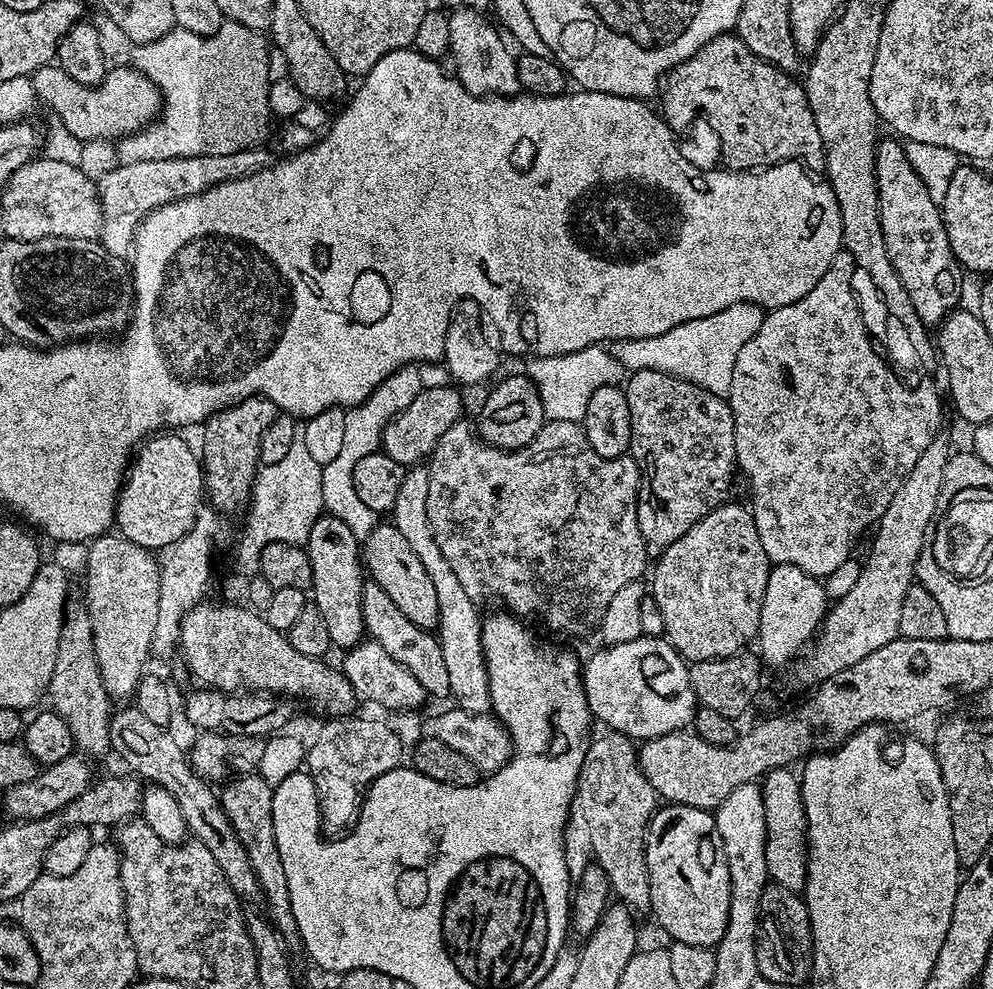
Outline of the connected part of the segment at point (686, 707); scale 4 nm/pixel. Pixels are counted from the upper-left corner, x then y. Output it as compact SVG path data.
M640 635L634 642L622 642L621 645L610 645L601 647L601 652L596 652L593 654L589 660L582 668L582 675L584 678L584 693L588 699L588 709L592 712L593 717L597 721L600 720L605 725L605 729L621 732L622 735L628 736L634 742L643 742L645 740L651 740L653 736L665 736L671 732L679 732L681 730L687 729L689 725L693 723L693 719L696 715L698 709L698 701L696 699L696 691L694 686L690 682L690 674L688 673L688 664L686 663L684 657L678 655L676 649L668 643L667 639L661 638L659 636L642 636Z

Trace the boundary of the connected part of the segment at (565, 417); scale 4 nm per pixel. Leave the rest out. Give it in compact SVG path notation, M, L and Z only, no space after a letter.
M604 346L583 348L557 356L534 356L527 364L526 375L536 384L545 417L558 422L580 424L586 418L586 406L594 390L602 390L602 386L620 386L626 380L622 362L618 362L618 358L614 358L614 354L610 354Z

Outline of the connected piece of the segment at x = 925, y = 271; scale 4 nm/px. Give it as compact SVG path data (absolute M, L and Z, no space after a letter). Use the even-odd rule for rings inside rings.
M881 139L876 146L876 177L878 178L878 194L880 195L880 217L882 218L882 238L886 242L886 254L890 254L890 262L894 266L894 270L898 274L898 278L902 282L902 286L906 286L906 294L910 294L910 302L914 302L914 310L918 310L918 318L922 318L922 322L929 326L938 326L941 322L957 311L960 300L960 287L964 284L965 273L962 271L960 264L954 258L954 250L950 250L950 238L946 238L946 226L942 215L941 205L934 202L934 198L930 198L930 193L926 191L926 186L922 186L922 178L918 178L914 166L910 166L910 162L904 153L904 144L899 139L892 140Z

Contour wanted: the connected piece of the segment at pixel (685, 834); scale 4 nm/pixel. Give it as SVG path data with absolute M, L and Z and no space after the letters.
M665 803L657 807L648 823L644 857L650 878L651 915L656 915L657 922L673 936L671 939L675 943L715 949L726 930L730 914L730 870L726 866L726 854L722 850L715 815L709 809L685 804Z

